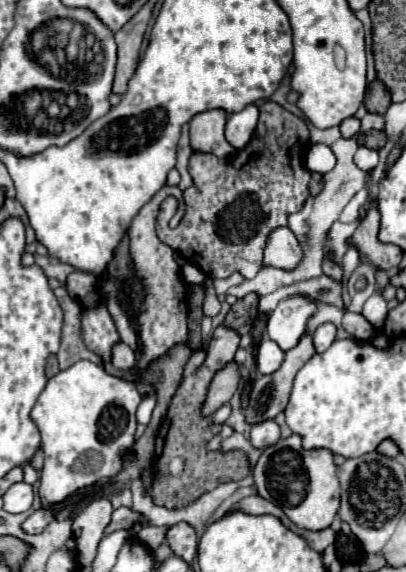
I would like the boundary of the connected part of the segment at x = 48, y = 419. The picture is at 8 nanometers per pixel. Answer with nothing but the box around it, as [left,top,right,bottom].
[32,362,140,506]

